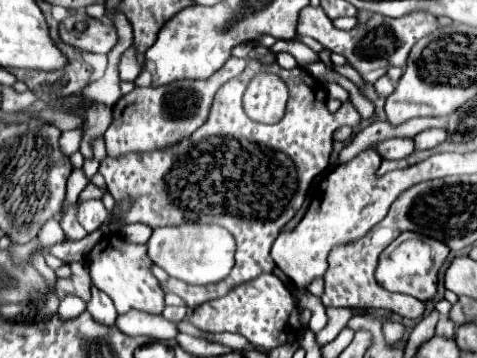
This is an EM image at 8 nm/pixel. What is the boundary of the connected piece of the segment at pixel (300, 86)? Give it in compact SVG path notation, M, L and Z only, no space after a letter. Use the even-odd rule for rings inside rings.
M250 59L240 75L218 89L208 121L194 131L190 139L186 137L176 145L156 151L106 157L100 161L100 173L114 201L130 203L122 227L130 223L146 223L150 227L182 225L188 221L216 223L238 239L236 265L224 281L190 285L172 277L160 283L166 293L176 293L194 309L200 303L224 297L234 285L274 271L276 263L270 257L270 247L282 227L302 207L312 179L328 167L334 131L344 125L354 129L360 121L352 105L342 105L336 113L330 113L326 109L326 87L302 67L282 69L278 63L264 65ZM260 69L276 71L290 87L286 115L276 125L256 123L242 109L244 87ZM194 195L198 197L196 209Z

